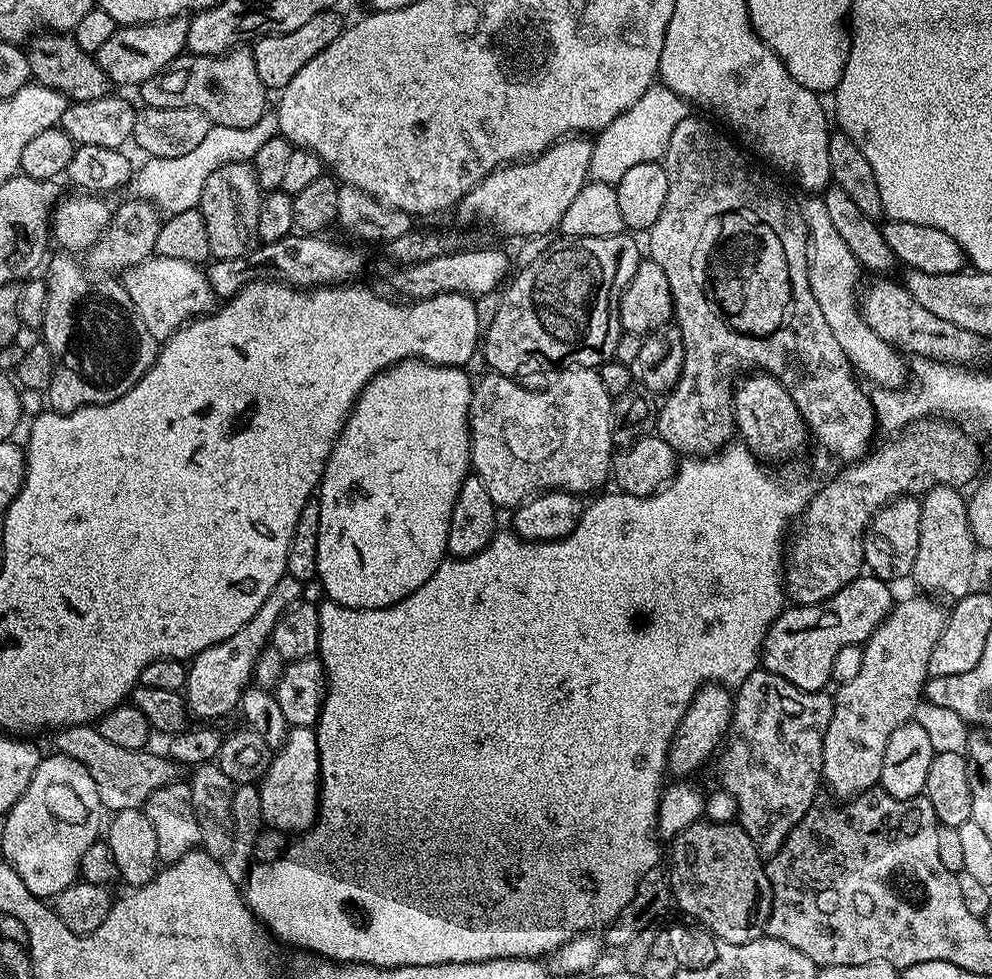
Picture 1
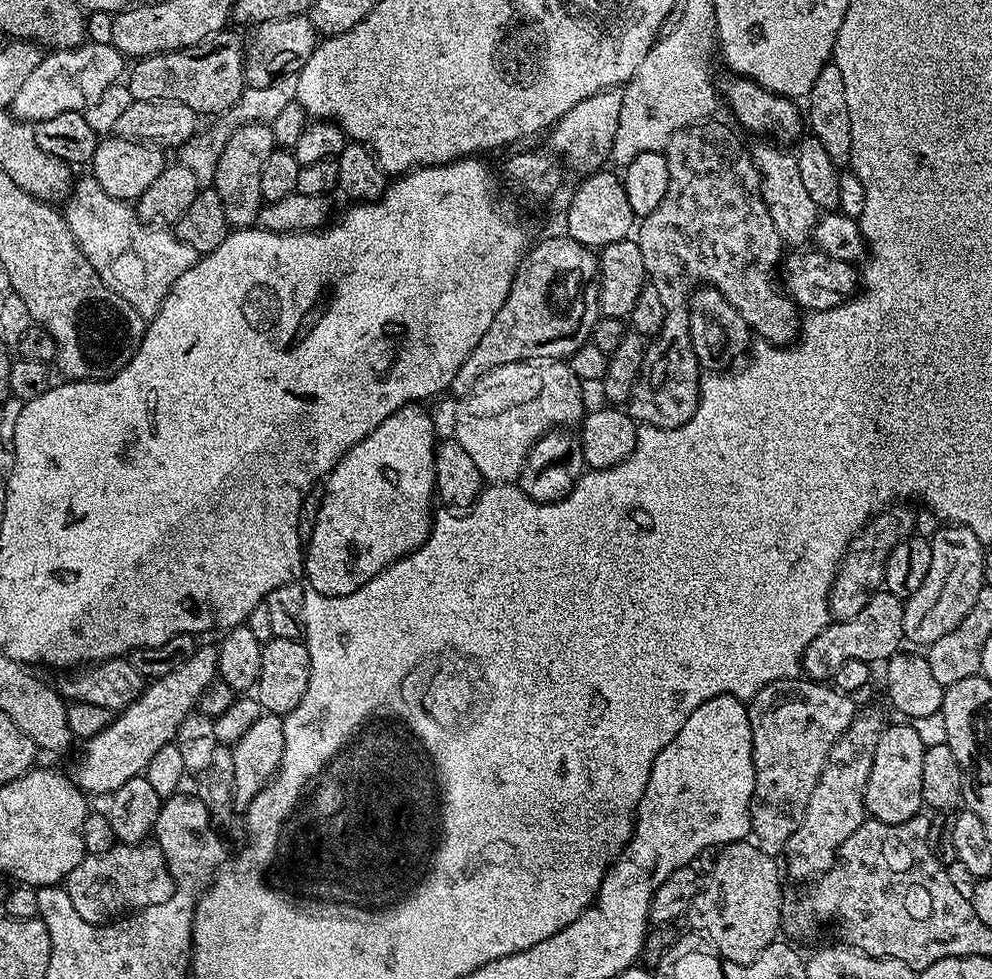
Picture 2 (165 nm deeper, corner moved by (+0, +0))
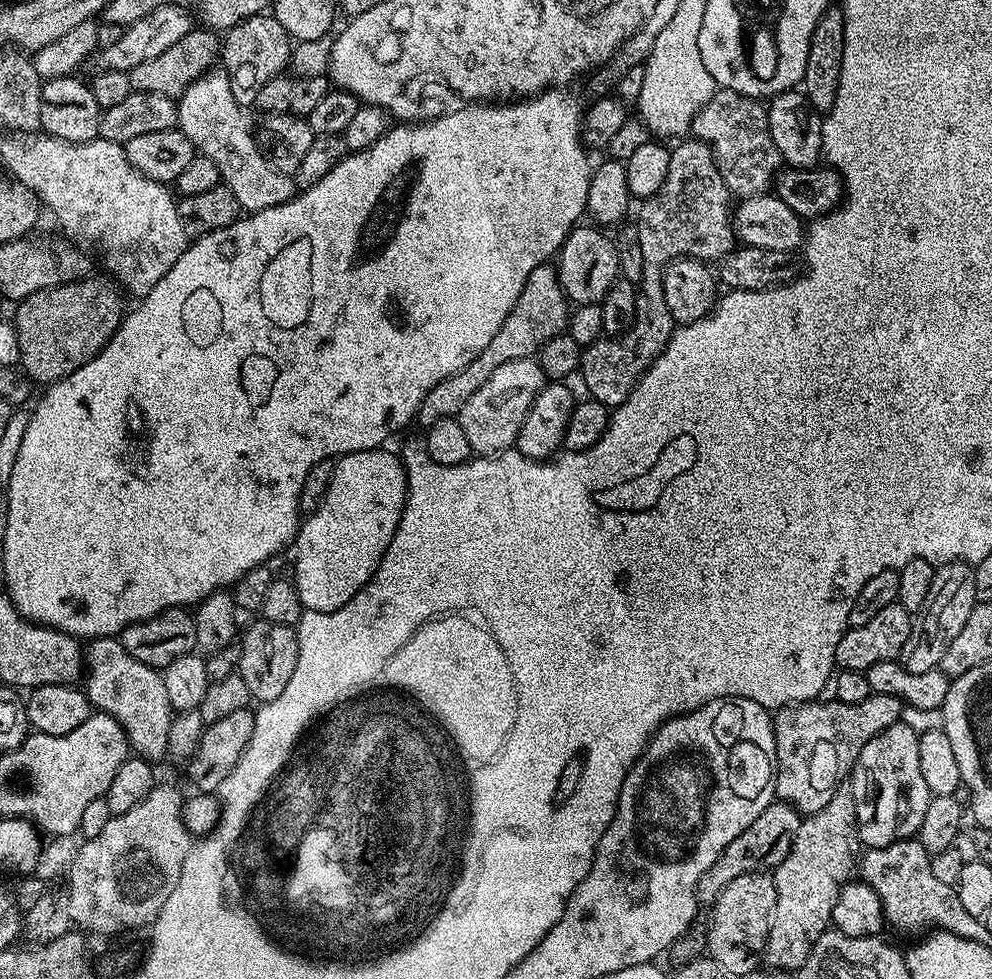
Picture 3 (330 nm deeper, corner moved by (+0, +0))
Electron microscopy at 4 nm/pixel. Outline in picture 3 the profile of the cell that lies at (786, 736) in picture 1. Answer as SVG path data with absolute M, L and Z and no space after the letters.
M873 694L866 702L844 704L835 698L829 704L820 704L819 699L807 704L788 704L785 708L775 709L772 717L774 726L774 742L776 743L776 794L777 801L789 804L801 814L811 814L822 810L826 802L841 787L842 782L849 779L852 767L856 765L858 754L862 754L862 746L874 738L874 734L882 734L886 726L901 723L902 702L897 696L890 694Z

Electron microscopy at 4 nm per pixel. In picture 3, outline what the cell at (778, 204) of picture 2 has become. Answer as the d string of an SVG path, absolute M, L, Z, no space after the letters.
M720 88L710 98L710 102L698 110L690 132L712 151L718 174L722 174L722 182L726 182L733 197L759 196L773 187L782 161L778 146L774 146L774 138L770 138L768 109L757 97Z

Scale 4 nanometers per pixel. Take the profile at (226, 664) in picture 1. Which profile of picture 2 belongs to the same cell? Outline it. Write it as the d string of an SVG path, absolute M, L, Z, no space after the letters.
M201 643L197 647L194 658L189 658L183 666L178 666L178 670L166 674L162 678L151 681L145 687L144 693L140 695L131 706L125 708L108 724L106 730L102 730L91 740L83 745L84 753L80 756L80 765L74 771L76 785L80 787L81 792L91 794L93 797L104 796L114 793L118 786L125 782L130 782L130 778L147 773L150 758L162 750L162 746L175 741L178 730L187 716L197 711L200 695L218 678L218 654L213 645Z

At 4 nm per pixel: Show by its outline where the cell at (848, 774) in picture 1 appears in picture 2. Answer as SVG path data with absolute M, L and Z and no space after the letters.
M860 714L842 738L834 742L818 786L814 786L814 794L810 794L810 802L806 802L806 814L798 830L794 830L786 849L788 872L794 879L811 882L821 876L835 860L842 842L846 842L858 826L862 826L866 818L864 799L870 782L870 770L874 766L874 750L878 750L878 738L882 738L885 727L884 720L882 722Z

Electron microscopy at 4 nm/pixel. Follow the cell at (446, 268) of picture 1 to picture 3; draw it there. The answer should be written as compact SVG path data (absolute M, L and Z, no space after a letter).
M213 66L204 76L199 76L181 94L176 105L176 123L179 131L184 132L186 138L190 138L199 155L210 158L210 162L218 166L223 187L228 188L230 194L234 194L234 198L238 198L241 209L245 213L251 214L290 202L296 196L298 189L295 179L289 173L274 170L274 166L270 166L270 162L262 158L262 154L256 149L254 124L253 121L248 121L248 115L249 113L241 104L234 102L234 94L230 91L230 78L223 66Z

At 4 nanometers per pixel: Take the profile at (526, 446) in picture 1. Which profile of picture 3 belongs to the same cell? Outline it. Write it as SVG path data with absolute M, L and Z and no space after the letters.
M518 358L514 362L506 362L482 382L482 387L462 406L458 417L462 431L470 442L473 453L481 457L494 456L498 452L507 452L515 445L518 430L522 430L522 422L546 383L540 361L536 358Z

